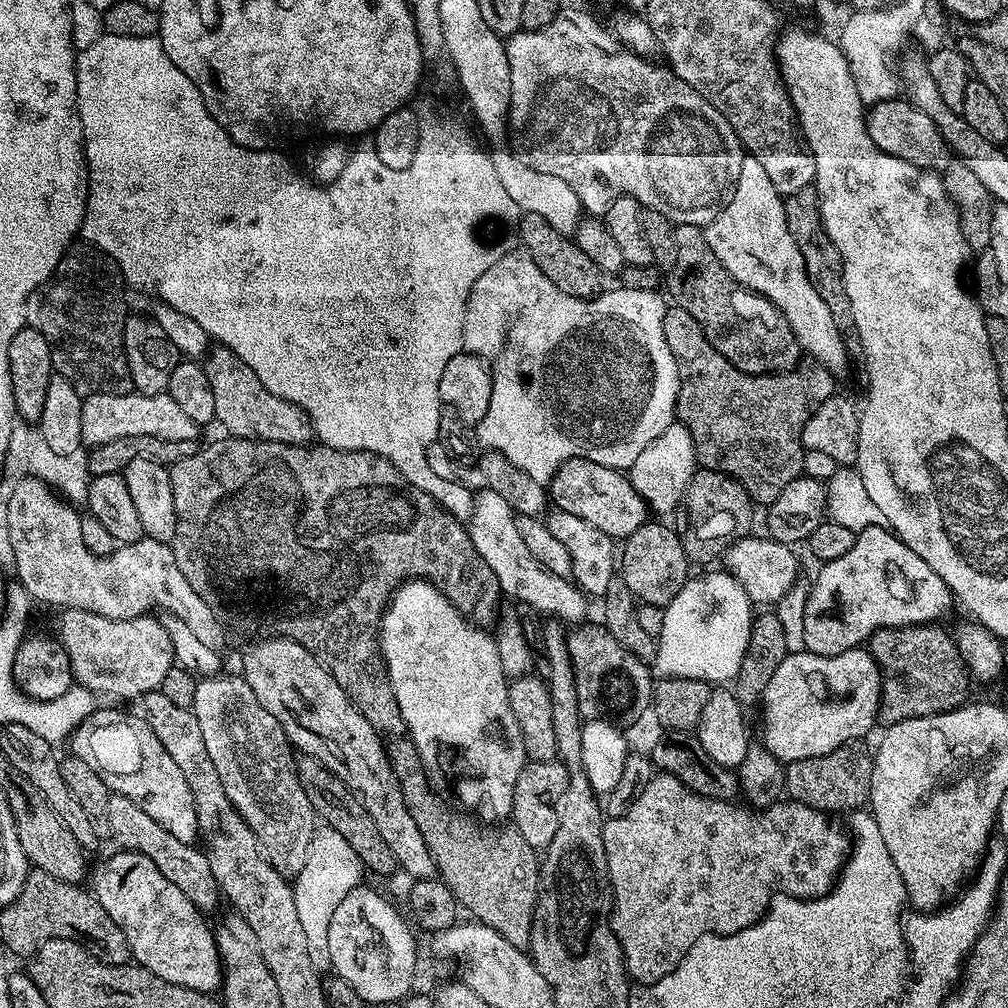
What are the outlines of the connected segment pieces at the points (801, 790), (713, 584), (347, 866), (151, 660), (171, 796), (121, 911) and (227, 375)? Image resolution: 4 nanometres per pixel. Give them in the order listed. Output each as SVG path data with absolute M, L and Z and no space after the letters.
M845 746L830 750L818 758L802 758L787 765L784 770L784 792L795 803L816 808L825 814L845 812L851 814L868 804L872 781L872 756L864 753L860 746Z
M726 570L689 577L682 590L665 605L662 632L656 637L656 654L652 661L653 673L659 679L670 677L694 678L696 681L733 681L749 645L754 606L738 581Z
M327 826L317 827L312 835L310 850L306 854L306 862L302 870L294 877L294 906L298 910L302 930L306 937L306 951L310 953L310 966L321 974L332 972L330 958L330 918L334 918L334 910L352 888L361 887L360 859L350 850L346 838Z
M65 608L56 620L56 632L60 647L68 655L75 683L81 688L88 688L97 697L117 696L120 700L142 698L147 692L155 692L160 687L162 678L174 665L171 638L152 614L135 616L129 620L115 620L99 616L86 610Z
M91 719L83 720L76 729L70 740L71 755L86 762L90 770L106 782L109 793L130 798L138 810L146 810L146 814L150 814L162 830L170 830L178 842L196 844L200 831L194 797L174 758L166 754L166 746L158 742L156 735L143 722L135 724L132 720L112 720L109 724L96 724L93 728L92 723Z
M116 850L113 856L93 863L90 868L90 891L102 910L106 910L116 925L124 929L135 963L150 970L150 974L158 974L158 978L166 978L166 982L174 982L174 986L186 986L205 994L221 991L224 970L213 929L210 924L208 928L207 922L200 917L203 916L201 909L195 908L190 898L186 898L186 894L182 894L182 890L178 890L178 886L174 886L174 882L163 875L162 870L158 870L158 866L146 858L146 854Z
M216 346L207 353L206 371L210 378L210 390L214 390L215 423L225 428L228 436L243 440L265 440L283 444L308 444L313 439L312 422L302 409L270 394L262 382L231 350Z

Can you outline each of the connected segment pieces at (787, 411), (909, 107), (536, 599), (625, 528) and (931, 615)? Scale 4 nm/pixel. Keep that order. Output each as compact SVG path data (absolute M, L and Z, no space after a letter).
M678 306L665 307L662 334L666 334L666 346L670 346L670 354L674 354L680 375L675 419L683 424L694 442L697 465L732 476L757 505L774 503L778 494L805 471L802 430L806 430L806 422L814 418L814 410L818 410L826 398L837 395L837 377L815 362L801 362L789 372L773 372L766 376L746 374L722 358L722 354L710 346L698 322Z
M895 98L880 101L867 109L866 119L868 133L878 150L894 158L902 158L919 168L929 168L937 174L943 173L944 169L953 163L954 153L942 138L938 126L934 126L934 118L915 108L911 100Z
M499 490L477 491L472 497L472 514L466 521L466 531L474 542L474 550L478 550L482 562L494 570L494 578L498 578L498 586L507 599L509 596L512 600L521 600L536 612L549 612L552 615L549 617L565 625L583 625L587 621L584 619L588 616L589 597L569 577L554 574L537 562L518 534L516 518L513 504Z
M570 458L562 462L554 478L546 485L547 495L554 503L555 511L574 514L582 522L590 522L597 530L602 530L614 542L627 540L634 530L649 523L650 509L642 497L634 490L627 475L619 468L607 468L586 458Z
M884 526L857 531L854 546L842 558L821 563L819 567L820 573L804 604L808 624L800 628L808 639L807 651L814 654L833 656L847 648L859 648L880 628L940 622L954 608L954 597L946 582Z

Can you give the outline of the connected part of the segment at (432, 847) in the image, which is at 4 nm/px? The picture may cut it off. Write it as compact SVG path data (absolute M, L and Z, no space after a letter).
M389 739L386 749L390 766L400 783L402 798L410 810L410 818L414 818L419 833L426 840L426 846L436 863L438 878L443 884L450 886L450 894L454 894L457 905L461 909L468 908L469 914L472 915L469 917L473 921L498 930L498 934L502 934L506 942L527 949L532 919L536 917L541 857L524 841L522 834L518 834L514 826L507 826L508 828L502 829L501 832L495 832L492 828L471 828L462 817L451 816L446 809L440 808L435 794L428 789L430 787L428 773L425 772L424 765L420 763L420 755L416 753L416 747L412 745L411 739Z

